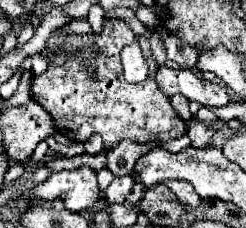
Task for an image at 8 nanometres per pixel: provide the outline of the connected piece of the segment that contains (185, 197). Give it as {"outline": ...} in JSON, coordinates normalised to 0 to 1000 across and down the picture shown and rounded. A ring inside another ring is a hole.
{"outline":[[[683,789],[683,798],[675,798],[675,816],[715,851],[724,886],[772,895],[772,904],[789,904],[789,912],[805,912],[805,904],[813,904],[821,868],[789,842],[789,825],[780,825],[780,807],[772,807],[772,798],[756,798],[756,789]]]}

